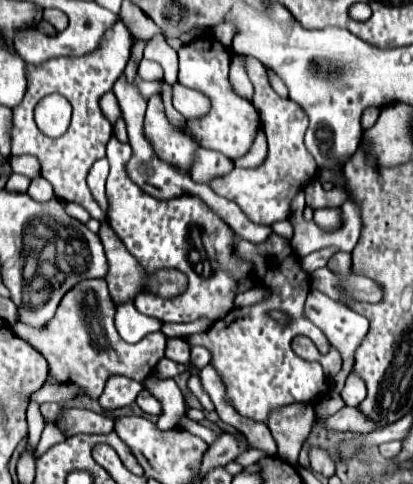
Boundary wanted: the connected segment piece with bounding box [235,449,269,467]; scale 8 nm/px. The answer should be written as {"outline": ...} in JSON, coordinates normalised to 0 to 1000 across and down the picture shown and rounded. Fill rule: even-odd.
{"outline":[[[605,928],[603,932],[596,932],[586,936],[581,942],[576,942],[569,955],[596,965],[600,961],[620,959],[630,948],[646,942],[651,940],[632,930]]]}

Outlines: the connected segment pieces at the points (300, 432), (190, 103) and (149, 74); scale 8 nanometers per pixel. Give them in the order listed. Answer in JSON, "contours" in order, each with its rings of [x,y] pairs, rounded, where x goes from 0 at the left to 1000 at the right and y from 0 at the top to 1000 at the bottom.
{"contours":[[[[709,835],[666,847],[646,880],[671,913],[671,942],[700,950],[709,963],[719,959],[719,942],[729,930],[729,917],[748,905],[748,893],[758,884],[758,839],[753,835]]],[[[433,169],[419,174],[419,219],[433,227],[453,248],[462,244],[487,244],[506,231],[511,211],[496,194],[467,182],[448,182]]],[[[346,124],[346,161],[351,165],[390,165],[390,136],[370,124]]]]}

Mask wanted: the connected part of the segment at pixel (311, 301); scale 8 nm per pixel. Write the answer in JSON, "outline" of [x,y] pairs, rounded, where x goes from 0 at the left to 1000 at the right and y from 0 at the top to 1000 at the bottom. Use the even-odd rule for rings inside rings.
{"outline":[[[763,597],[751,599],[738,620],[738,657],[787,686],[797,707],[826,727],[831,744],[855,744],[864,715],[893,682],[884,653]]]}

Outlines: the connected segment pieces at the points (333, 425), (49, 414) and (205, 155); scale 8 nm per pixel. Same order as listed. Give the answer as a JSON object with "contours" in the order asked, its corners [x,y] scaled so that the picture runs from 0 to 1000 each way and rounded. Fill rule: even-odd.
{"contours":[[[[826,843],[816,855],[787,868],[787,884],[845,888],[845,893],[898,893],[913,888],[913,876],[903,876],[903,868],[884,868],[869,843]]],[[[99,835],[94,847],[99,847],[99,860],[104,860],[109,876],[119,876],[119,872],[143,876],[143,860],[148,860],[148,839],[143,835]]],[[[487,306],[477,314],[477,331],[462,347],[462,368],[482,380],[506,380],[506,372],[535,368],[535,364],[554,360],[554,351],[564,351],[564,331],[554,331],[550,322],[540,322],[530,314]]]]}

